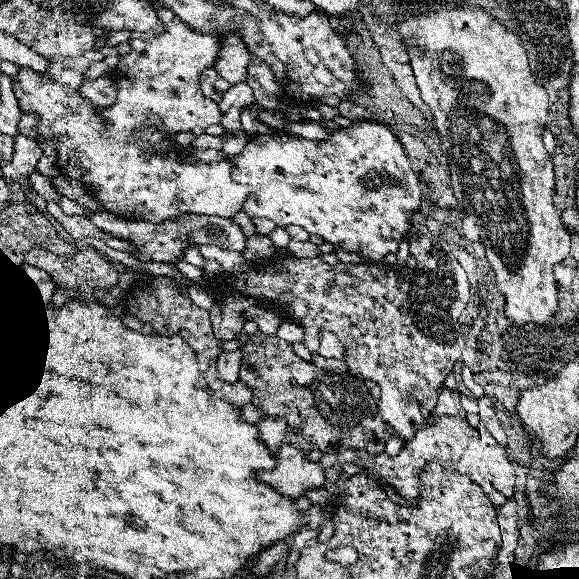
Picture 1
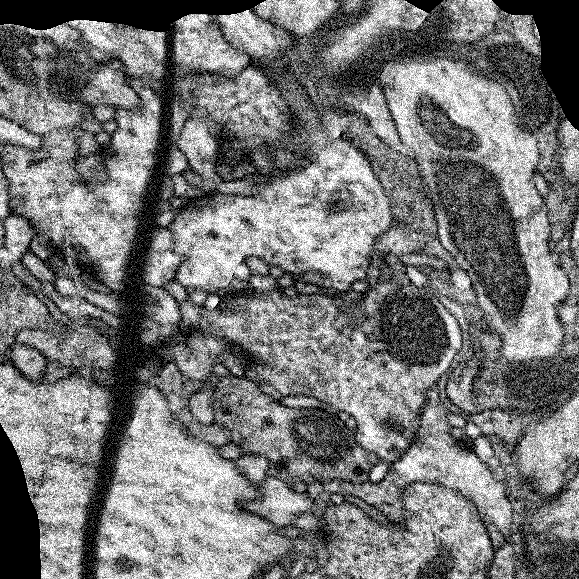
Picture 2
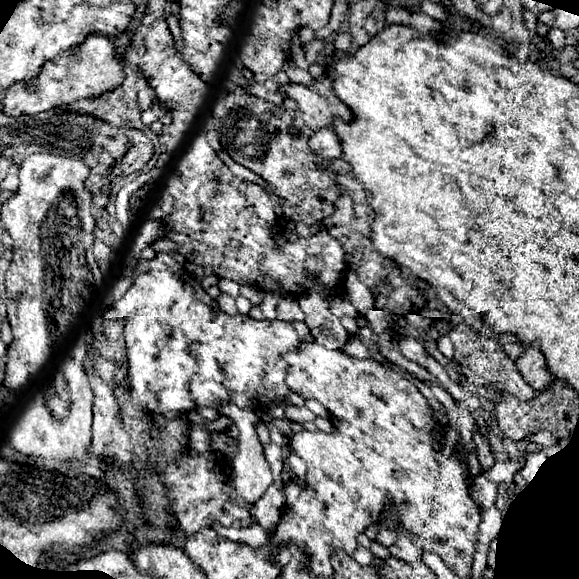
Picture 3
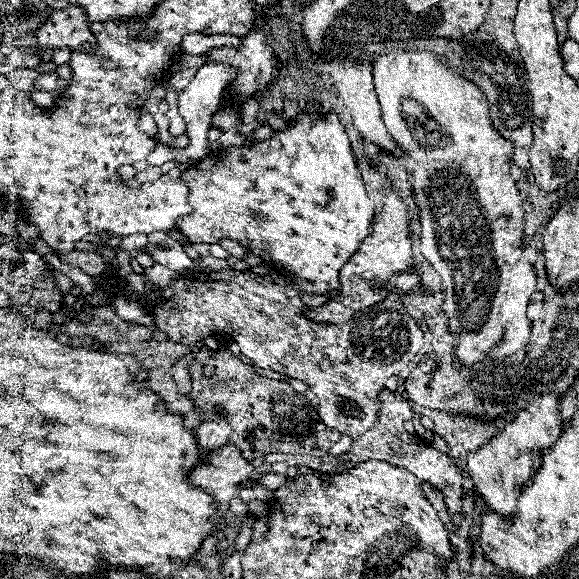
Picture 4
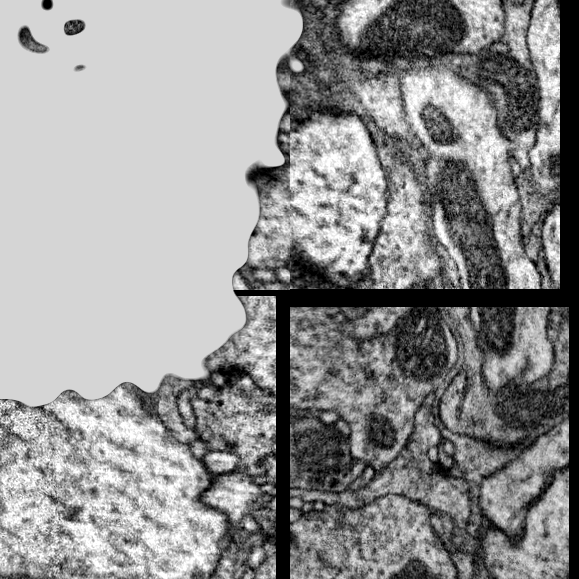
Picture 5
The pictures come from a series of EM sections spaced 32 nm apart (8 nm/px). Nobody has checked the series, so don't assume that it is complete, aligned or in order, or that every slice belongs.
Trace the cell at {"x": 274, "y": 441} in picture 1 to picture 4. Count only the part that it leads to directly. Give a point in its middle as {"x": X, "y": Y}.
{"x": 213, "y": 436}

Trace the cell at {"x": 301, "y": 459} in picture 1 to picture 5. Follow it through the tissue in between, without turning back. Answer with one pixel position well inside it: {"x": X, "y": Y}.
{"x": 229, "y": 494}

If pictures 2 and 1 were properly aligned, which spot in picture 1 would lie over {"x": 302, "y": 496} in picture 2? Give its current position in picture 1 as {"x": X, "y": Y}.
{"x": 314, "y": 464}

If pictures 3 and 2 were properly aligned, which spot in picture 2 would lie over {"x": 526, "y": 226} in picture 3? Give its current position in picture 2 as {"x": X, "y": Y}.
{"x": 47, "y": 485}

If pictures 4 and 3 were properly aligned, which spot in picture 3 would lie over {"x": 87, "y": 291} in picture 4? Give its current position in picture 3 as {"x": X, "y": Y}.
{"x": 423, "y": 328}

